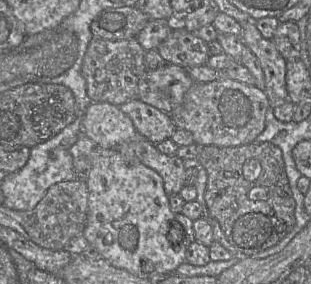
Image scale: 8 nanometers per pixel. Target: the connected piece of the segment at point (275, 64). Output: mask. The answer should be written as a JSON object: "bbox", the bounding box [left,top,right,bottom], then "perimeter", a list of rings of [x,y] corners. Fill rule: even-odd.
{"bbox":[240,20,288,106],"perimeter":[[[256,20],[240,23],[241,39],[256,56],[265,79],[264,92],[270,106],[278,106],[288,100],[286,89],[286,60],[277,50],[272,39],[264,38],[255,24]]]}

